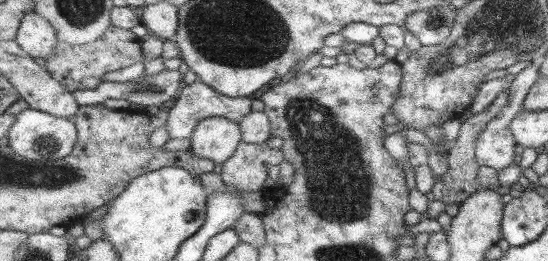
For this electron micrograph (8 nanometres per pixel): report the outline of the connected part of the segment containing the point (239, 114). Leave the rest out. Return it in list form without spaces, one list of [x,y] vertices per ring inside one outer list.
[[[197,79],[189,85],[184,85],[180,90],[180,94],[168,115],[166,129],[169,132],[169,138],[172,138],[172,140],[176,140],[176,138],[190,139],[201,120],[212,117],[226,117],[239,123],[244,118],[244,114],[250,112],[250,106],[252,106],[252,99],[226,96],[208,86],[204,81]]]

